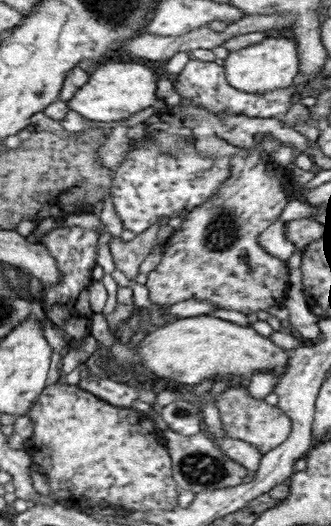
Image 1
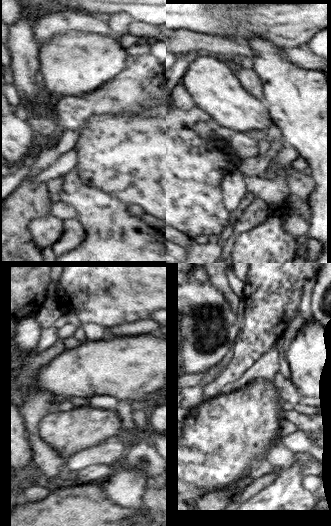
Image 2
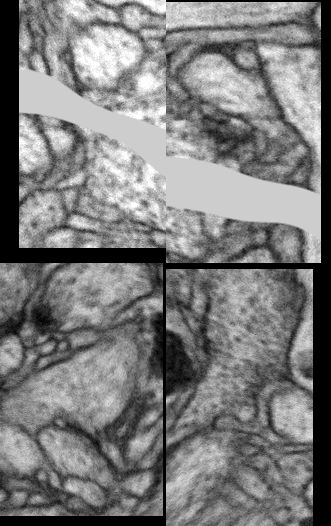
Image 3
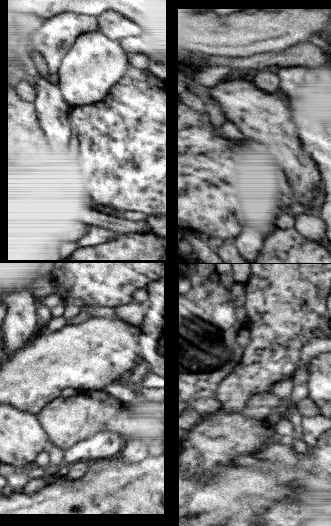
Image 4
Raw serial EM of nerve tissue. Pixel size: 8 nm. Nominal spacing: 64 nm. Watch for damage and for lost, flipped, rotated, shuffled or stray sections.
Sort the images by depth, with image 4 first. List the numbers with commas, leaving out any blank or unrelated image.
4, 3, 2, 1

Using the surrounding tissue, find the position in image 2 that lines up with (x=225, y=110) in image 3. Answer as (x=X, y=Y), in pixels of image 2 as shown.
(x=231, y=126)

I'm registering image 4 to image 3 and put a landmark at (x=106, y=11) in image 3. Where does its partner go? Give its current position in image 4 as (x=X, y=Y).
(x=88, y=19)

